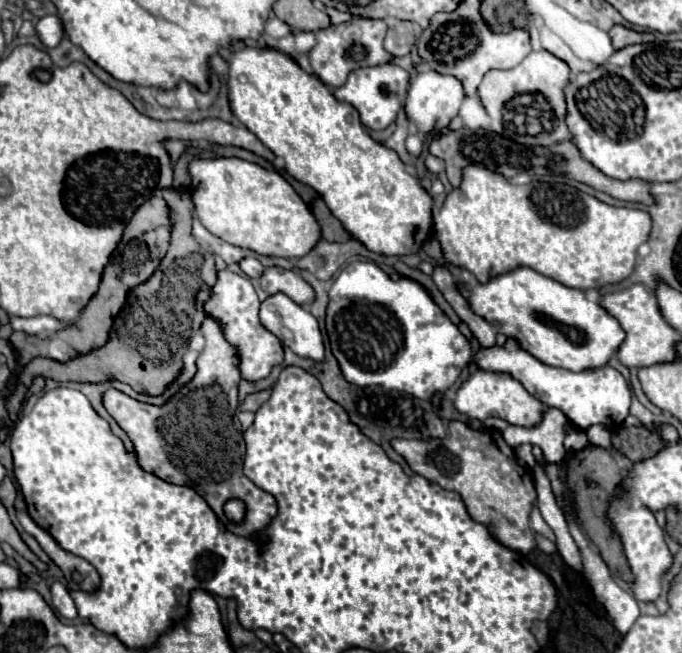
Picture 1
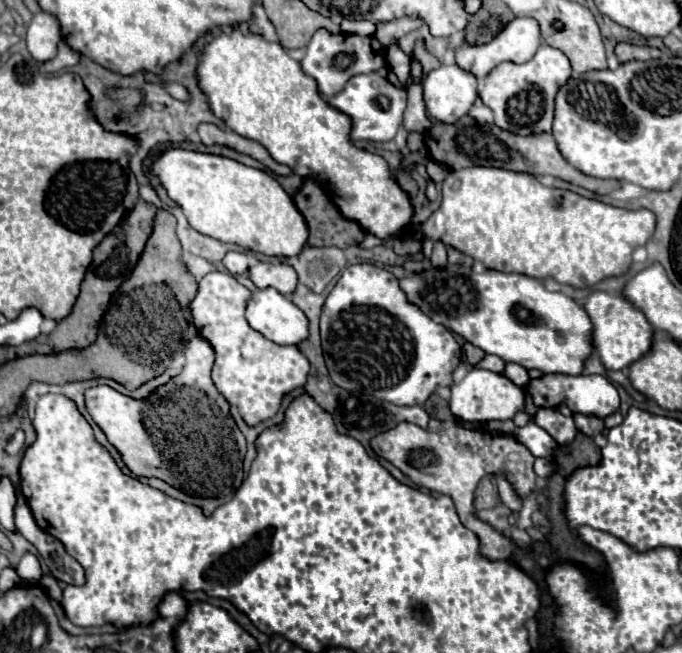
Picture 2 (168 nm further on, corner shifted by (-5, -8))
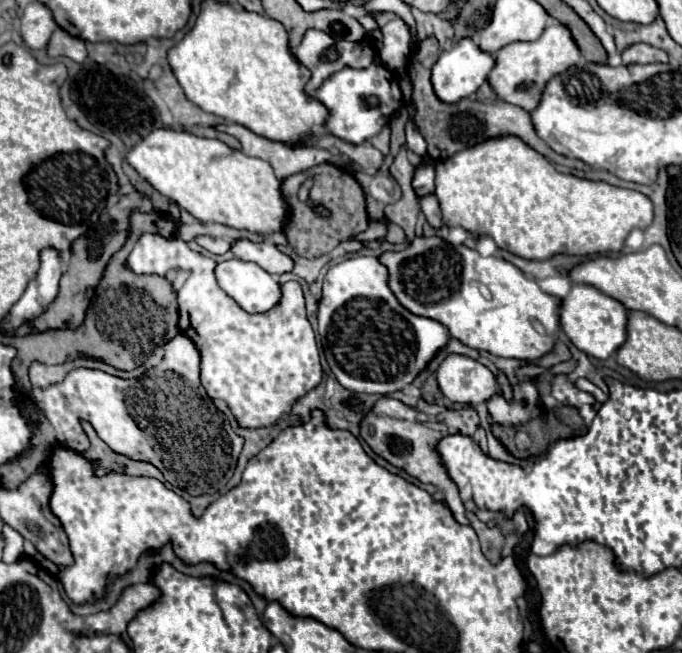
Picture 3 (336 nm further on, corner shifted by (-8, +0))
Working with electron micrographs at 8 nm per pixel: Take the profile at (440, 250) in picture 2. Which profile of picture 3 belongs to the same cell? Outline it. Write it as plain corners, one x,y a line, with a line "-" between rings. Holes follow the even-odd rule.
433,193
429,195
417,195
417,201
421,205
421,211
423,215
427,217
427,221
439,229
441,227
441,211
439,211
439,203
437,203
437,197

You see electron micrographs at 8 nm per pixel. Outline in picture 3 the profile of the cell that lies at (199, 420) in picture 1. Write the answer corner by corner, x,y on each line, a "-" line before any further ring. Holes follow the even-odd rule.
175,335
173,339
165,341
163,351
163,361
157,367
145,371
141,379
111,377
97,369
73,369
61,383
49,385
45,389
31,387
31,399
45,413
57,433
57,442
62,445
85,453
90,444
81,421
89,421
93,423
97,435
113,451
137,461
153,463
173,487
179,487
189,495
217,493
235,471
243,439
235,435
227,417
219,413
219,409
209,401
207,393
203,391
203,385
199,383
199,353
195,351
195,343
185,335

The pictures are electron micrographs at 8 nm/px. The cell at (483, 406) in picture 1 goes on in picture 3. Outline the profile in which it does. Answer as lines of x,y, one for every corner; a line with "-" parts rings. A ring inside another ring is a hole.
447,355
437,369
437,383
449,401
471,407
491,399
499,391
493,373
467,355

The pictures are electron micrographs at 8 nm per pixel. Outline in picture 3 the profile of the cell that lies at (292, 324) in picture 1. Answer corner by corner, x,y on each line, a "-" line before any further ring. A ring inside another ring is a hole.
241,259
219,261
215,279
247,313
269,311
279,301
279,283
257,263

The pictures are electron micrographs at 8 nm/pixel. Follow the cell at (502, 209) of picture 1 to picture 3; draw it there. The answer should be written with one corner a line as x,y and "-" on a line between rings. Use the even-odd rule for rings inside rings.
515,135
485,139
467,147
443,163
435,165
435,195
443,211
443,223
449,227
465,227
475,235
489,235
495,243
523,259
547,259
555,253
595,255
621,251
629,231
645,229
653,221
653,203
647,195
631,189
613,187
605,181
581,179
559,173
549,159
527,147

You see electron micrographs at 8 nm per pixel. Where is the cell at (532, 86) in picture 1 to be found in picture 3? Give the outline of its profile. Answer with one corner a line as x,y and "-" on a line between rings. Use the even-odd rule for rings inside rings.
553,23
543,31
543,35
537,41
509,43
497,51
495,59
497,59
497,65
489,73
489,83
497,91
499,99
519,105
525,111
531,111
537,107
545,83
559,71
573,67
581,59
581,51
579,51
571,31
563,23

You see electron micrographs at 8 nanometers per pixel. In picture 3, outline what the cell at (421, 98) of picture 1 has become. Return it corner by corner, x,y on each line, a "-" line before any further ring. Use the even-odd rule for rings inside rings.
469,37
459,39
449,51
441,53
437,63
433,65
431,83
433,83
435,95
439,95
439,99
443,99
445,103
457,103
459,99
473,95
485,83
485,79
487,79
487,75
491,73
493,67
495,67
495,57
491,53
483,51

